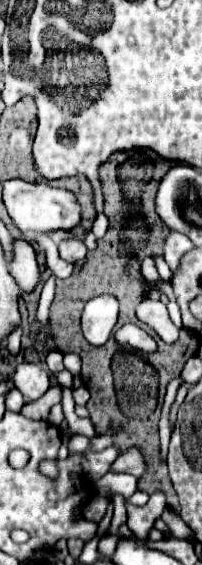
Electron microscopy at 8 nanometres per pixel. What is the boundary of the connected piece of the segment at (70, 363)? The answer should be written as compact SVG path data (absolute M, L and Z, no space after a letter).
M74 353L64 354L63 363L65 369L72 373L72 375L79 375L81 372L82 362L81 358Z

